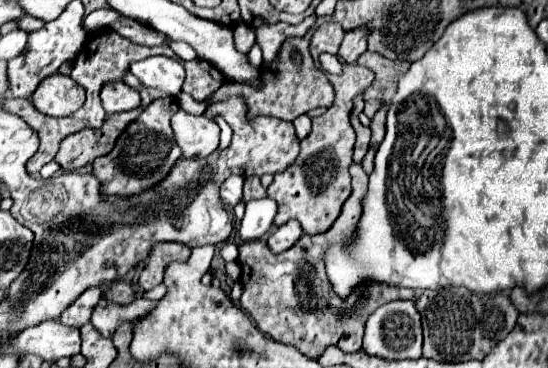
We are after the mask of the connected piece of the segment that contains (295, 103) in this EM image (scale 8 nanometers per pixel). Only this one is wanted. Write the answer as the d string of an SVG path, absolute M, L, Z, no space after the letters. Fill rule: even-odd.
M317 25L311 27L303 37L289 39L287 45L283 45L279 59L265 67L261 89L251 89L243 83L225 83L223 87L219 87L219 91L215 91L215 97L211 97L207 101L215 103L215 101L227 99L231 95L241 95L249 107L251 119L257 115L271 115L271 117L281 117L285 121L293 121L295 117L299 117L311 109L317 109L317 107L329 107L333 103L333 87L329 85L324 72L313 65L313 59L309 57L309 51L307 51L307 41L311 39L315 29L317 29ZM293 53L299 53L299 57L301 57L299 65L295 63Z

